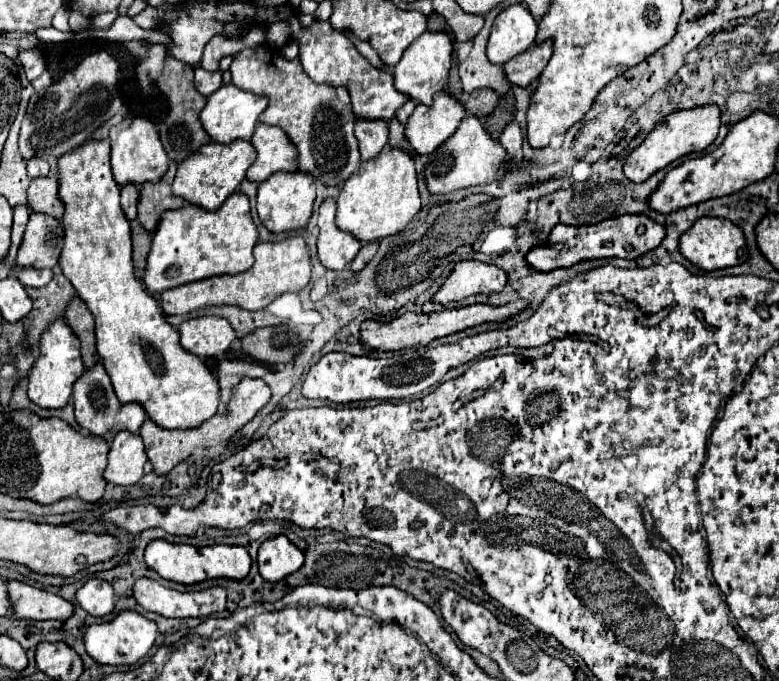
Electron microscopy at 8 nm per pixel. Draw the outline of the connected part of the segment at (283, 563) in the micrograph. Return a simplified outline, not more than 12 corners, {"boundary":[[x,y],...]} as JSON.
{"boundary":[[286,536],[258,550],[262,578],[278,582],[294,574],[304,554]]}

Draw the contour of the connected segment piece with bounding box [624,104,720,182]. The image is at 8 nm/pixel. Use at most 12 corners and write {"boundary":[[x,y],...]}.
{"boundary":[[716,104],[672,112],[626,158],[644,182],[720,130]]}

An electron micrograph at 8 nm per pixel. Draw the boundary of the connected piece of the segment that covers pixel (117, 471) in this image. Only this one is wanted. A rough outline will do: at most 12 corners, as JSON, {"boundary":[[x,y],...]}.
{"boundary":[[138,434],[112,440],[104,478],[132,486],[144,476],[146,452]]}

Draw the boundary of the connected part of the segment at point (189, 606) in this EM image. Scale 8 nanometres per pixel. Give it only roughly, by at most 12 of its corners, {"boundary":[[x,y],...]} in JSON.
{"boundary":[[148,578],[134,598],[166,618],[198,618],[226,608],[224,588],[178,592]]}

